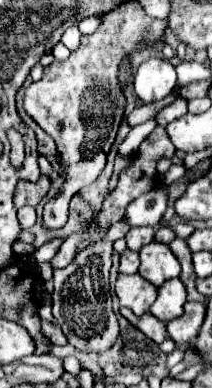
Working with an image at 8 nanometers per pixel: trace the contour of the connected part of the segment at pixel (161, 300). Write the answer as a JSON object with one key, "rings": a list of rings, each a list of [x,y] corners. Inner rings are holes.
{"rings":[[[170,279],[158,289],[158,297],[150,307],[150,313],[160,321],[168,323],[184,313],[186,303],[186,287],[180,279]]]}

